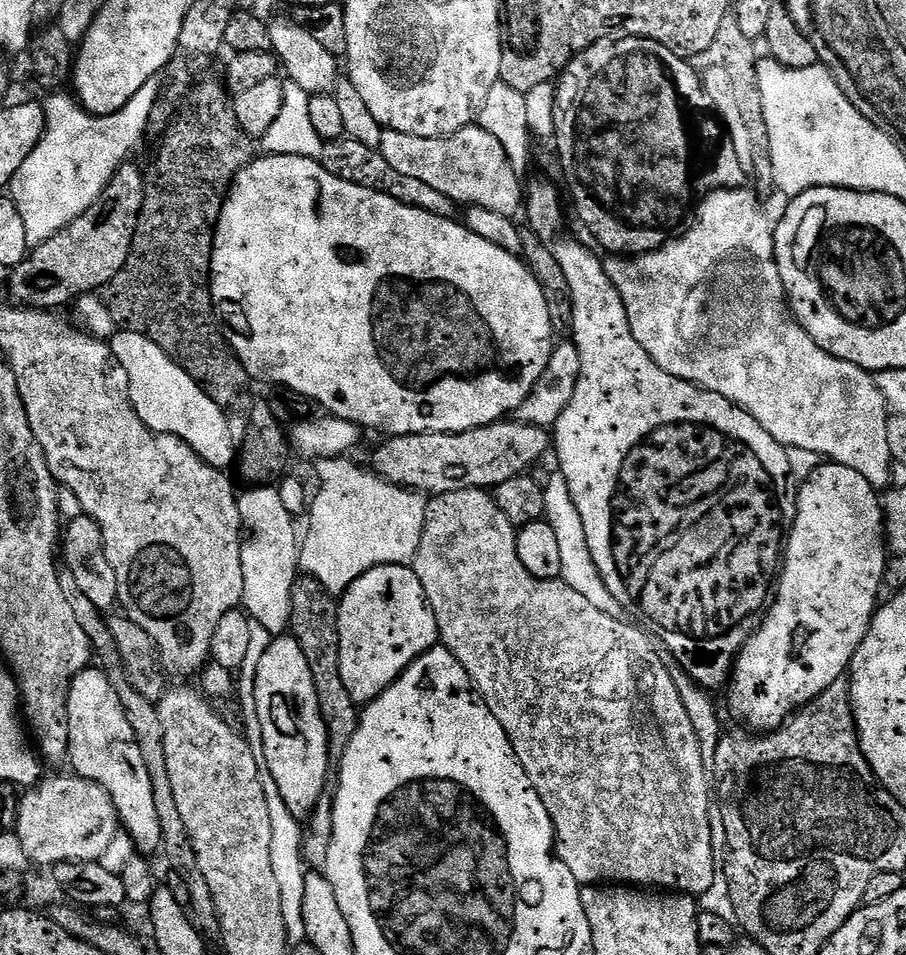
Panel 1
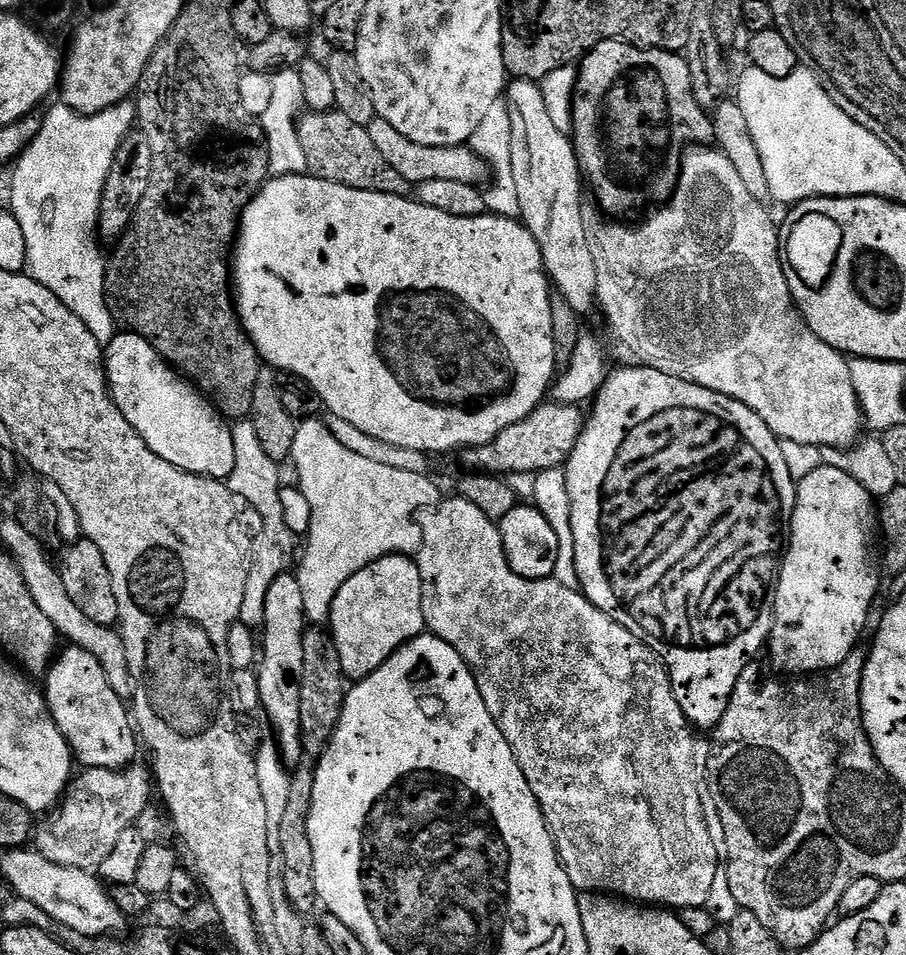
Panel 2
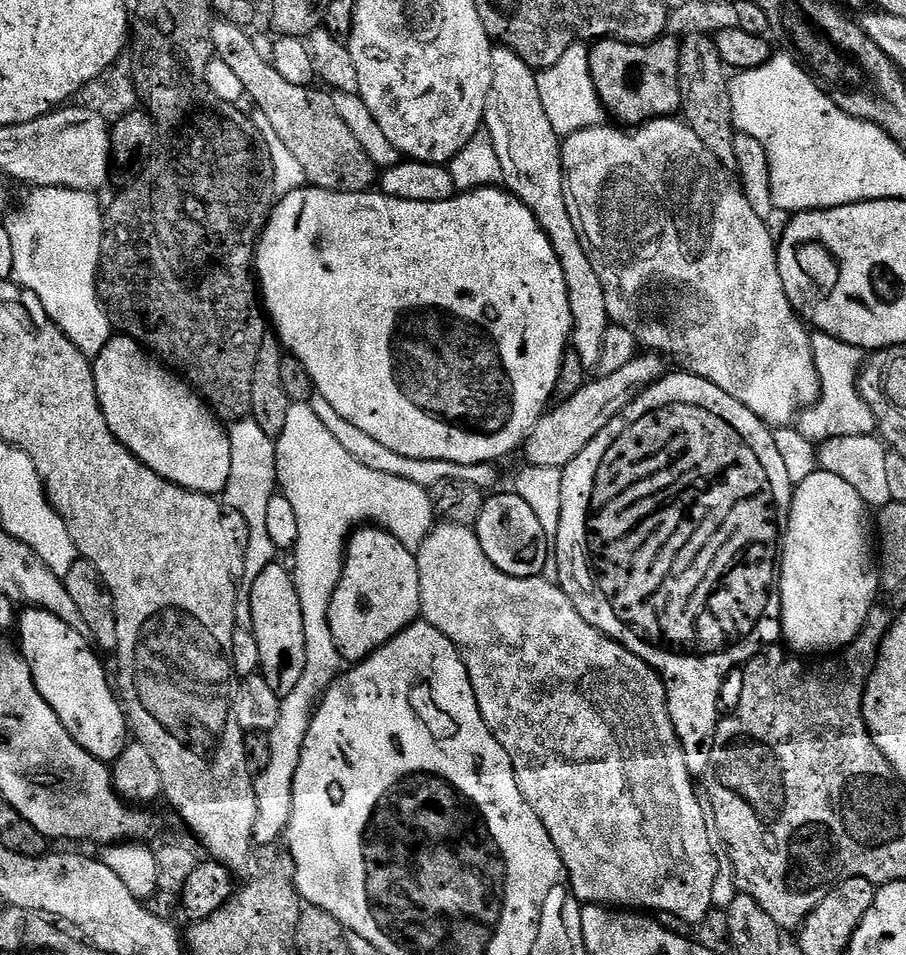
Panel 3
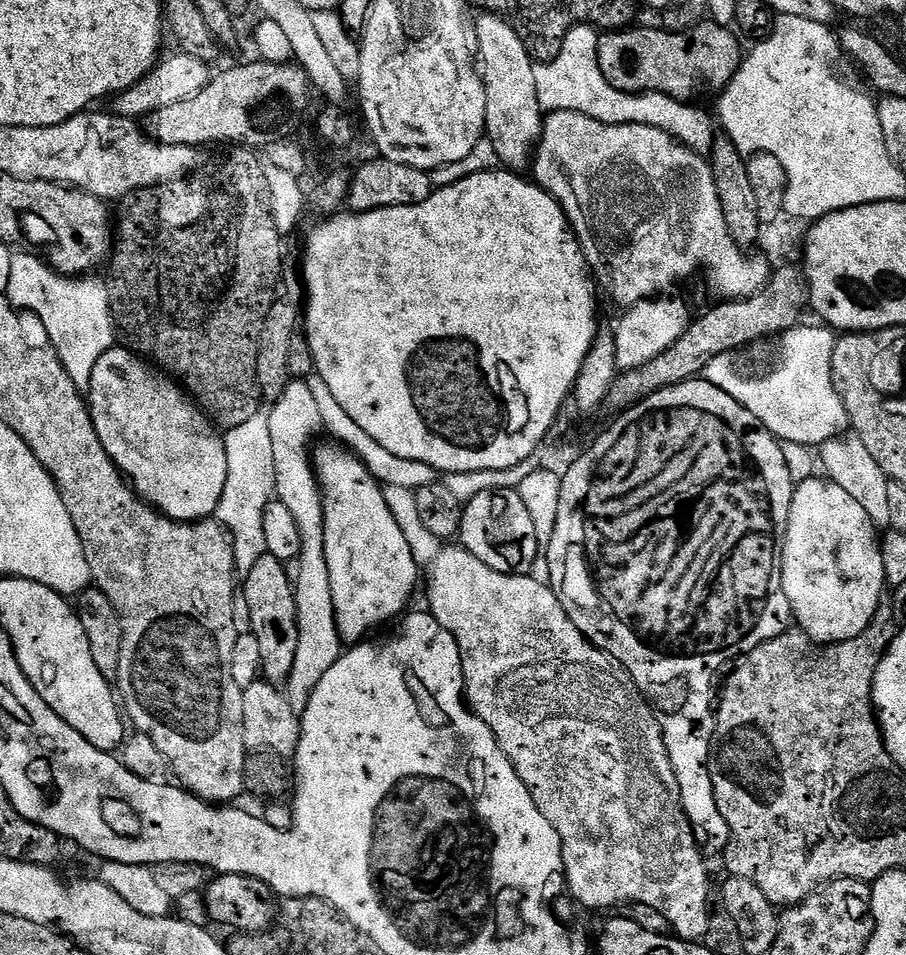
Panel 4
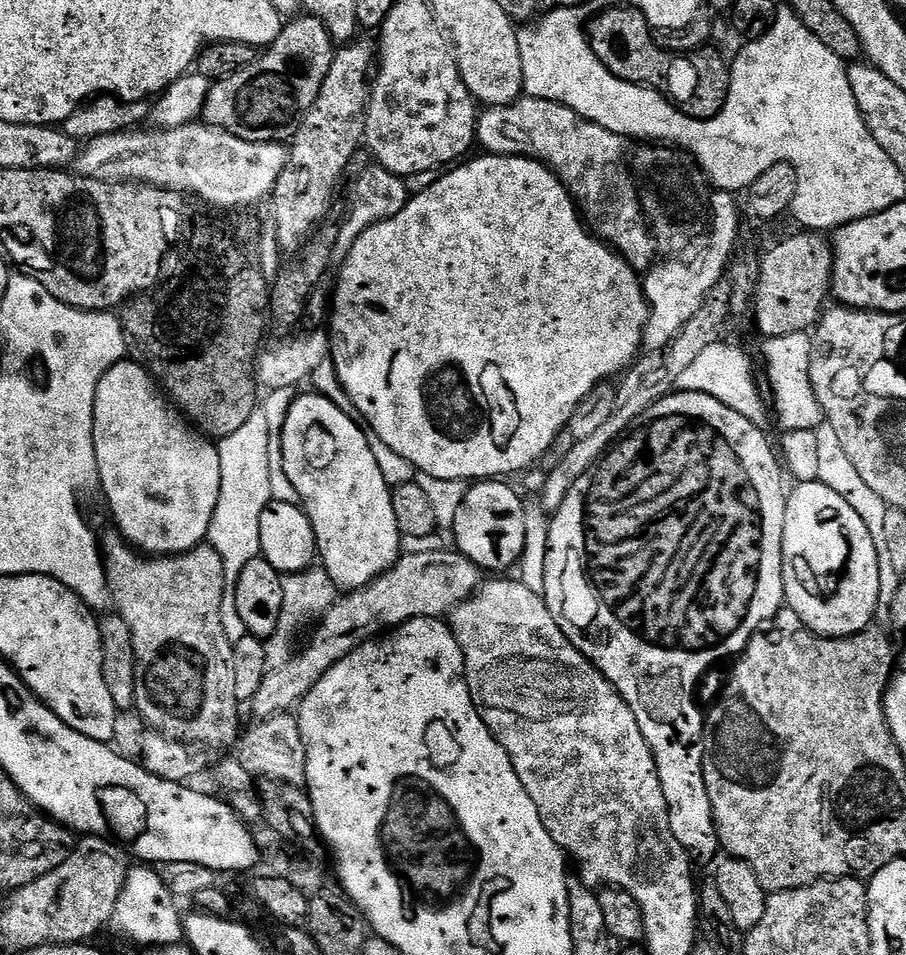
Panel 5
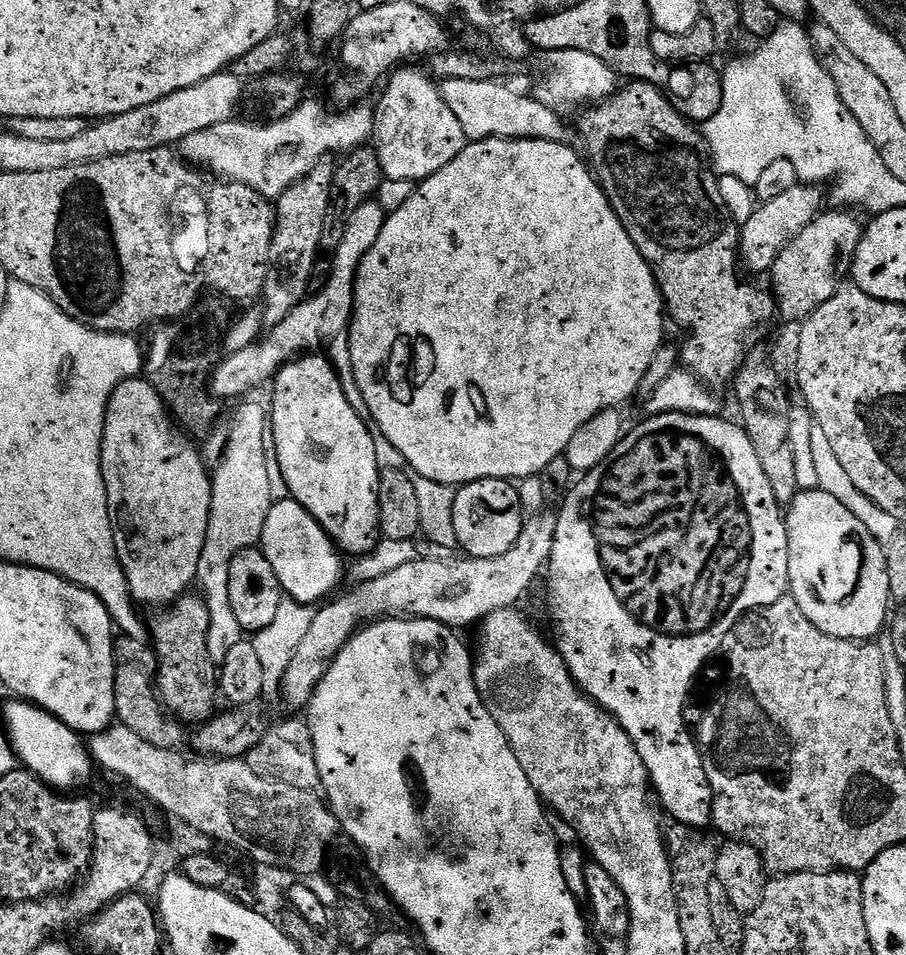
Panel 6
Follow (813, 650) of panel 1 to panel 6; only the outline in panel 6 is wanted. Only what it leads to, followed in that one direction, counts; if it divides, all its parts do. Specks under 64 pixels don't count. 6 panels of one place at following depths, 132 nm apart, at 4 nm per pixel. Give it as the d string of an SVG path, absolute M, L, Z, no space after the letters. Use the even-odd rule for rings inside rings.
M801 491L786 508L788 525L788 557L790 558L790 578L788 586L790 595L802 606L802 614L818 626L827 636L843 640L871 641L885 630L890 616L890 574L886 570L886 554L884 545L879 544L838 502L838 498L830 498L830 494L817 491Z

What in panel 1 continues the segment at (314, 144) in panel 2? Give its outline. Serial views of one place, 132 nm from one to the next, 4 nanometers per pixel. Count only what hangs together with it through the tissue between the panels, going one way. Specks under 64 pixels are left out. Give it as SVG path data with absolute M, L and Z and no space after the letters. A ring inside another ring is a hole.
M351 138L329 140L325 143L324 152L318 159L323 168L330 170L330 174L342 178L342 182L354 182L354 186L366 186L366 190L386 194L406 206L426 210L438 218L450 220L457 215L456 201L446 198L446 194L440 193L439 190L426 186L426 182L421 182L419 178L409 178L407 174L394 170L394 166L390 166L390 162L386 162L386 158L382 158L379 150L370 146L362 146L362 142Z

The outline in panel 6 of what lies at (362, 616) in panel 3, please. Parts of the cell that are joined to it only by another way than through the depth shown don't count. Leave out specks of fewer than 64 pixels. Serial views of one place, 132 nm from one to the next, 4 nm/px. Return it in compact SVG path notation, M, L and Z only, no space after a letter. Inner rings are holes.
M305 354L285 364L276 373L271 388L270 444L278 450L278 463L286 477L289 497L318 521L341 553L349 552L352 558L368 555L381 539L378 486L382 469L374 454L370 430L366 430L366 422L354 414L354 406L346 402L342 382L331 360L324 354Z

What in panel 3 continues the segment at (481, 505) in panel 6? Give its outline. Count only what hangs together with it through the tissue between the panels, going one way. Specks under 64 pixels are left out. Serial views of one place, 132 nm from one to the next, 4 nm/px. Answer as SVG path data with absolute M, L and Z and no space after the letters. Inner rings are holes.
M497 491L485 499L482 506L482 514L474 526L478 542L482 542L482 550L486 554L486 558L490 562L494 562L494 566L498 566L498 570L502 570L514 578L544 576L546 572L544 567L547 564L549 567L550 564L550 538L542 530L541 524L538 523L538 517L534 514L534 510L530 510L530 506L526 506L526 502L522 502L522 498L516 495L515 491L502 491Z

